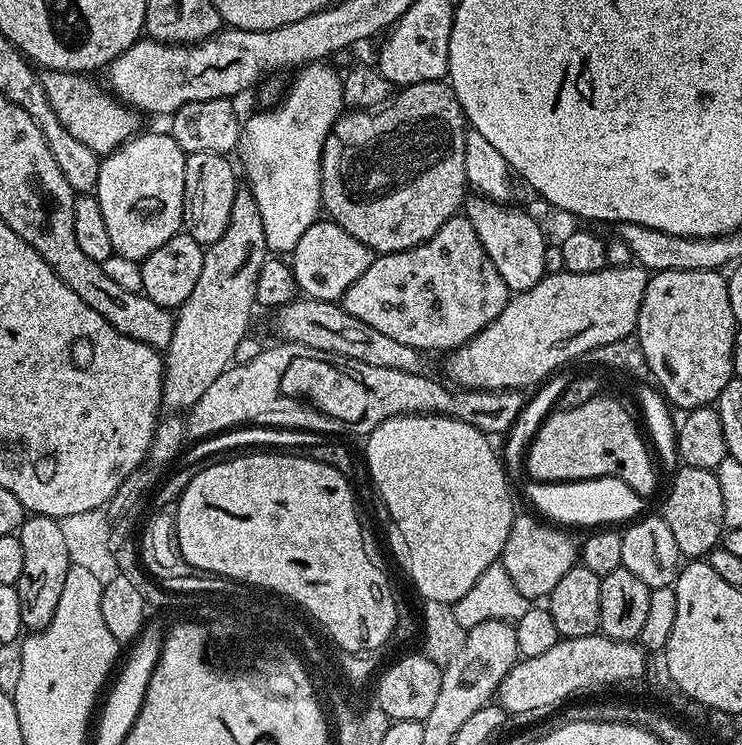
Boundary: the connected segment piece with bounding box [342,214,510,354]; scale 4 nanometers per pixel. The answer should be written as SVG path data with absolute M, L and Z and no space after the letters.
M457 214L426 242L410 250L377 255L366 274L346 290L342 306L358 322L374 326L402 346L414 346L425 354L447 354L490 326L509 299L506 282L494 270L474 226Z

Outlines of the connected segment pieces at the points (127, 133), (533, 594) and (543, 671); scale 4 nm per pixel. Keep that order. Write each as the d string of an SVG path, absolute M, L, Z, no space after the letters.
M44 70L39 73L42 90L46 90L46 98L58 114L58 122L78 138L85 146L90 146L97 154L116 151L141 131L141 113L137 109L121 102L106 91L103 83L95 84L93 77L79 72L53 72Z
M517 515L510 526L510 534L506 538L506 546L502 563L506 574L514 581L514 587L530 602L539 598L547 598L554 586L566 574L566 570L577 567L578 544L572 541L573 534L539 515Z
M603 634L582 638L562 638L557 644L550 646L546 654L538 654L538 658L523 658L508 671L498 689L498 703L505 713L517 712L520 716L526 715L527 712L540 712L543 708L558 707L559 709L565 702L579 697L576 696L579 692L588 692L591 688L604 688L607 684L624 684L627 680L636 680L642 674L644 676L646 672L644 659L646 653L636 642L615 640Z

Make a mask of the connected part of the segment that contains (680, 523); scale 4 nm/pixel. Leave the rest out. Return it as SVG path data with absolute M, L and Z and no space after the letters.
M680 466L676 468L671 479L672 489L669 490L662 509L666 526L670 526L674 542L678 542L681 557L707 557L721 543L726 531L722 514L722 490L718 486L715 471Z

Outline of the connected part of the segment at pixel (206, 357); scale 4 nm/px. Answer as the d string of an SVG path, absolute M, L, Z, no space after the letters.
M246 186L236 189L234 206L230 206L230 222L226 234L218 242L207 245L202 262L202 275L194 286L193 293L177 309L174 334L170 344L164 349L163 398L161 403L172 412L184 412L192 408L194 402L202 398L202 393L225 371L233 361L234 349L242 338L249 333L252 308L256 306L258 270L262 270L264 261L270 253L266 246L266 230L262 230L262 214L258 214L258 202L254 202L252 191Z

